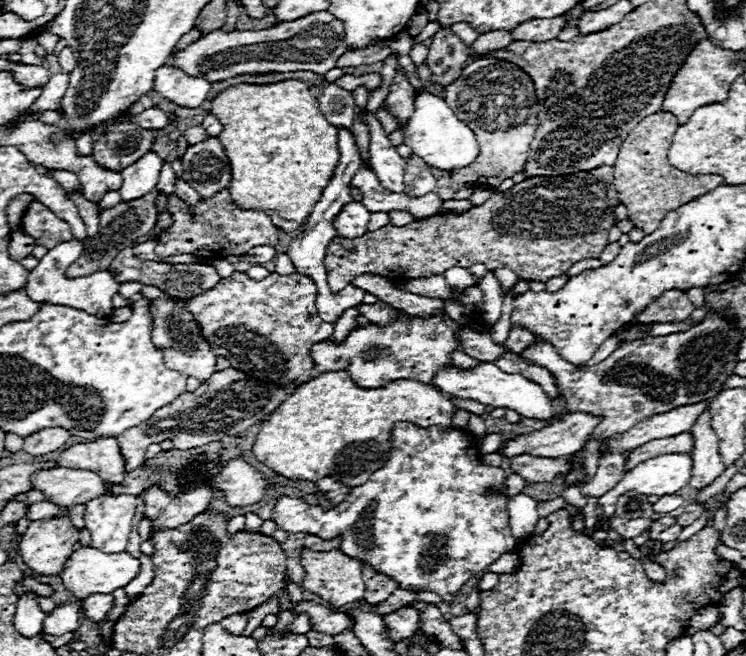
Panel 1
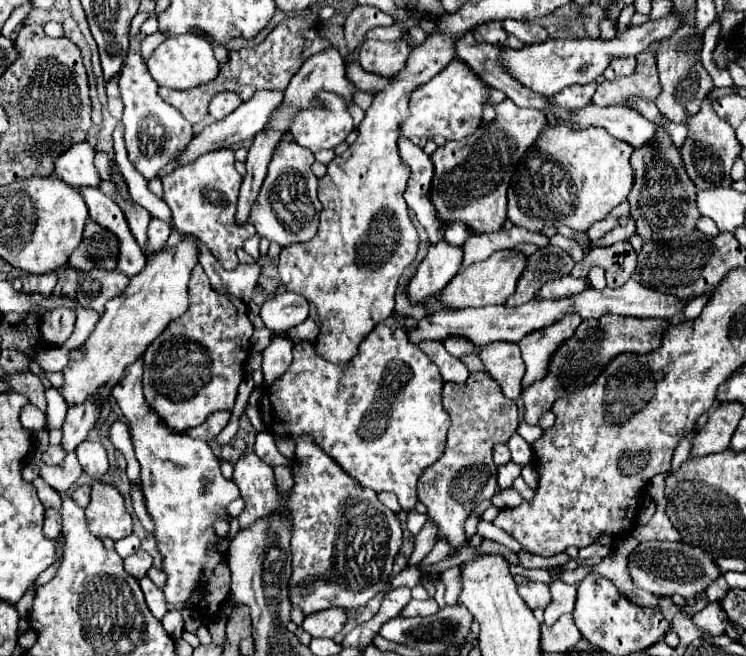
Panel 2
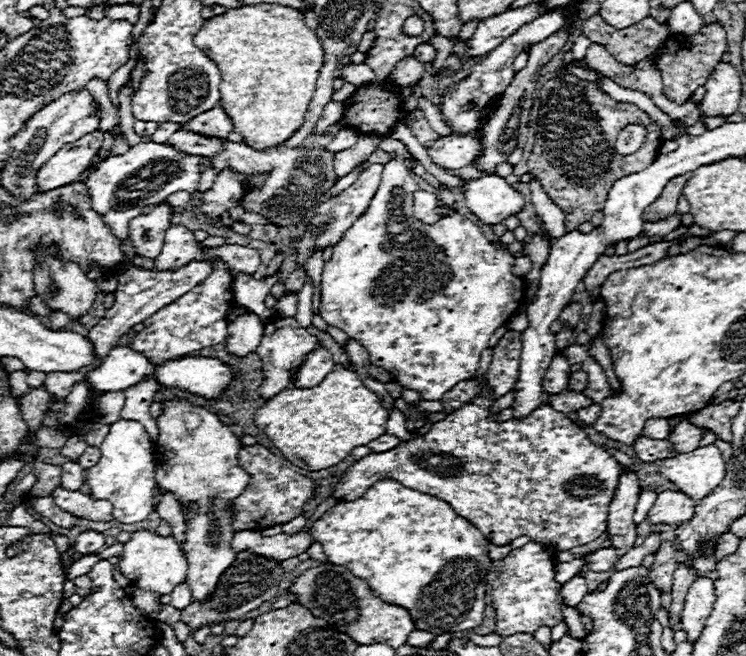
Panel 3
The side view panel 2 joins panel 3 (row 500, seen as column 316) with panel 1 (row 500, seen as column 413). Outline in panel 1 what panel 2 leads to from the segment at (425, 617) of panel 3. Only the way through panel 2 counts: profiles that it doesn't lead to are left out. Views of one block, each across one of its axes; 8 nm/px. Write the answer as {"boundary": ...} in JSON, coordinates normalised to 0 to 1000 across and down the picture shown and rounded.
{"boundary":[[[534,643],[528,652],[525,652],[525,662],[523,662],[523,701],[517,701],[517,707],[501,720],[491,738],[480,741],[480,744],[472,744],[469,747],[469,756],[464,756],[464,762],[458,762],[458,768],[450,768],[445,774],[432,774],[432,771],[416,771],[410,768],[408,762],[402,759],[386,759],[386,756],[378,756],[373,759],[373,768],[367,774],[367,796],[373,799],[373,805],[383,808],[383,811],[408,811],[408,814],[421,814],[421,817],[429,817],[432,823],[448,823],[448,817],[458,817],[458,841],[464,841],[464,848],[480,854],[480,857],[491,857],[496,860],[504,872],[509,875],[517,875],[520,881],[525,881],[528,887],[534,887],[534,896],[539,899],[568,899],[568,902],[584,902],[592,918],[598,921],[606,921],[609,912],[611,912],[611,902],[638,875],[646,875],[662,854],[668,854],[673,845],[678,841],[686,841],[686,835],[692,832],[692,823],[686,820],[684,814],[684,796],[681,796],[681,759],[676,756],[676,732],[678,732],[678,720],[673,713],[662,713],[662,710],[654,710],[646,704],[646,695],[643,695],[643,683],[635,677],[635,665],[627,659],[627,655],[619,655],[619,652],[563,652],[558,646],[550,646],[550,643]]]}

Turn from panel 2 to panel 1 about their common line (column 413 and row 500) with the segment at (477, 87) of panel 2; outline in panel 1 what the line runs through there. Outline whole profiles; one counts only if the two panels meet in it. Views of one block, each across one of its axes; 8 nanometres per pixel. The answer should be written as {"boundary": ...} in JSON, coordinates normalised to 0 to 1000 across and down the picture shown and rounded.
{"boundary":[[[164,753],[158,759],[134,756],[121,762],[113,780],[115,805],[123,814],[121,832],[137,841],[169,838],[182,771],[185,759],[174,753]]]}

